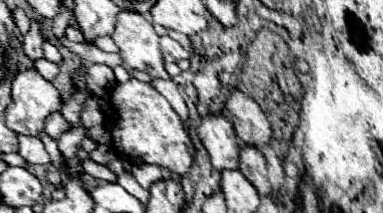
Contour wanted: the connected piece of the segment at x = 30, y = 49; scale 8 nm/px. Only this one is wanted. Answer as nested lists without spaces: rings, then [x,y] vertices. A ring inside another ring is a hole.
[[[31,22],[31,30],[25,34],[25,40],[23,40],[23,52],[25,52],[25,56],[31,62],[43,58],[43,48],[41,48],[43,42],[45,42],[45,38],[41,34],[39,24],[37,22]]]

